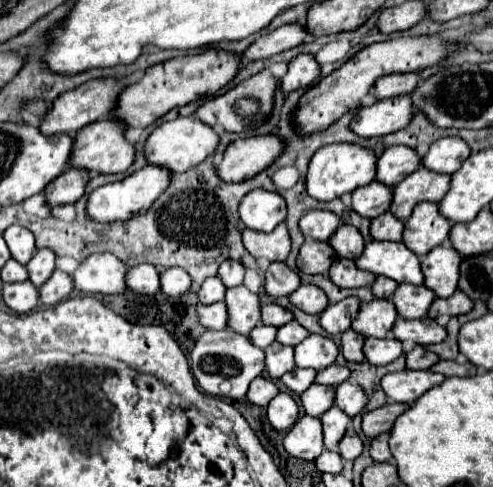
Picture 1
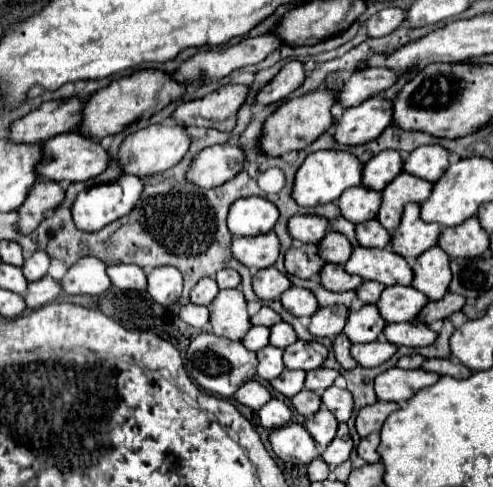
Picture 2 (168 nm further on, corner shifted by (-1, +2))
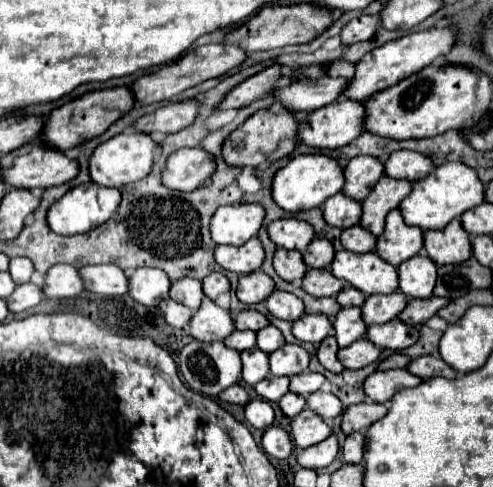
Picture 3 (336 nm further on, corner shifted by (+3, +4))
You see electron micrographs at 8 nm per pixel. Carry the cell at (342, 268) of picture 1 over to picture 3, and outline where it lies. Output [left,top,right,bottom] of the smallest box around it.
[302,268,344,296]

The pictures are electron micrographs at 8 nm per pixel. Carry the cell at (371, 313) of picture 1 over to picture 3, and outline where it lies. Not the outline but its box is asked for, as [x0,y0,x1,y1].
[332,308,368,348]

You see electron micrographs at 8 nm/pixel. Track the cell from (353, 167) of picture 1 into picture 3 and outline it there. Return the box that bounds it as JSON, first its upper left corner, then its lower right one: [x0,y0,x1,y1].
[272,154,344,212]

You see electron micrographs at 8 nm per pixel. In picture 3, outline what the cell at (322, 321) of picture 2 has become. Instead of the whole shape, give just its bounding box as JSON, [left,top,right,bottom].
[292,314,332,344]

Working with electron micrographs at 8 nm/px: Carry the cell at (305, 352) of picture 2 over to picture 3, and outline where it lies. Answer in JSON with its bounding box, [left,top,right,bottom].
[270,344,310,376]

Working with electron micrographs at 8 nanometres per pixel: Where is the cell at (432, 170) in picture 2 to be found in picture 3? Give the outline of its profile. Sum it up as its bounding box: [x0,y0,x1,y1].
[384,150,434,182]

